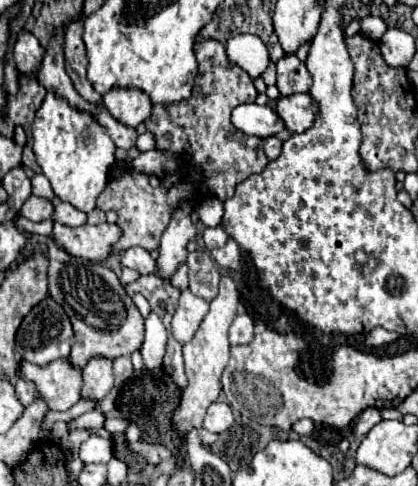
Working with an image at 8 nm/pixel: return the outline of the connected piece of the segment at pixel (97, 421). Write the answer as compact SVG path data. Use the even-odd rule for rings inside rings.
M88 411L88 413L84 413L84 415L80 415L78 419L74 419L70 425L74 425L74 427L78 427L78 429L88 429L88 427L94 427L94 429L100 429L100 427L104 427L104 421L106 421L106 417L104 417L104 413L102 411Z

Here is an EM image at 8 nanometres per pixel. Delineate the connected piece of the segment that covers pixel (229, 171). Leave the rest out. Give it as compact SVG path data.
M206 39L196 43L196 59L198 59L198 75L194 81L194 89L192 89L192 97L184 99L176 105L154 105L152 107L152 115L148 117L148 131L156 137L156 149L158 151L168 151L174 153L180 159L180 169L172 171L168 175L164 175L160 179L158 187L152 187L148 183L148 175L144 173L136 173L132 169L126 169L122 177L110 181L106 185L106 189L100 193L98 197L98 207L102 211L108 209L116 209L118 213L118 227L122 229L122 237L120 241L114 245L114 253L122 253L130 247L144 247L148 251L158 249L160 245L160 237L164 233L164 229L168 227L168 221L172 219L172 213L176 209L176 205L180 205L182 201L200 201L206 195L208 197L218 197L220 201L226 201L228 197L232 197L236 185L240 185L244 179L248 179L254 173L260 173L266 165L268 165L268 157L264 153L264 143L258 137L248 137L244 133L240 133L232 121L230 121L230 113L236 105L240 103L254 103L258 91L254 89L252 79L248 77L248 73L244 69L240 69L236 63L232 63L226 55L226 47L222 41L216 39Z

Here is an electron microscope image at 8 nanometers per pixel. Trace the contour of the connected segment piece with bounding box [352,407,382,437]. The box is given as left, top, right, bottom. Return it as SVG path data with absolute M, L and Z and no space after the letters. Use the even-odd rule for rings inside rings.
M370 407L370 409L366 409L364 413L358 415L358 419L354 421L354 429L352 429L352 433L354 433L356 437L364 437L364 435L366 435L376 423L380 423L380 421L382 421L380 411L374 409L374 407Z

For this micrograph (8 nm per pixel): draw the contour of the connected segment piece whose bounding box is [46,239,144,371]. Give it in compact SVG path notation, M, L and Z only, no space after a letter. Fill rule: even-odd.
M48 239L46 245L50 261L48 291L52 299L64 307L74 327L74 345L68 363L80 371L92 357L108 357L114 361L138 351L144 341L144 319L118 277L100 263L68 255L52 239Z

